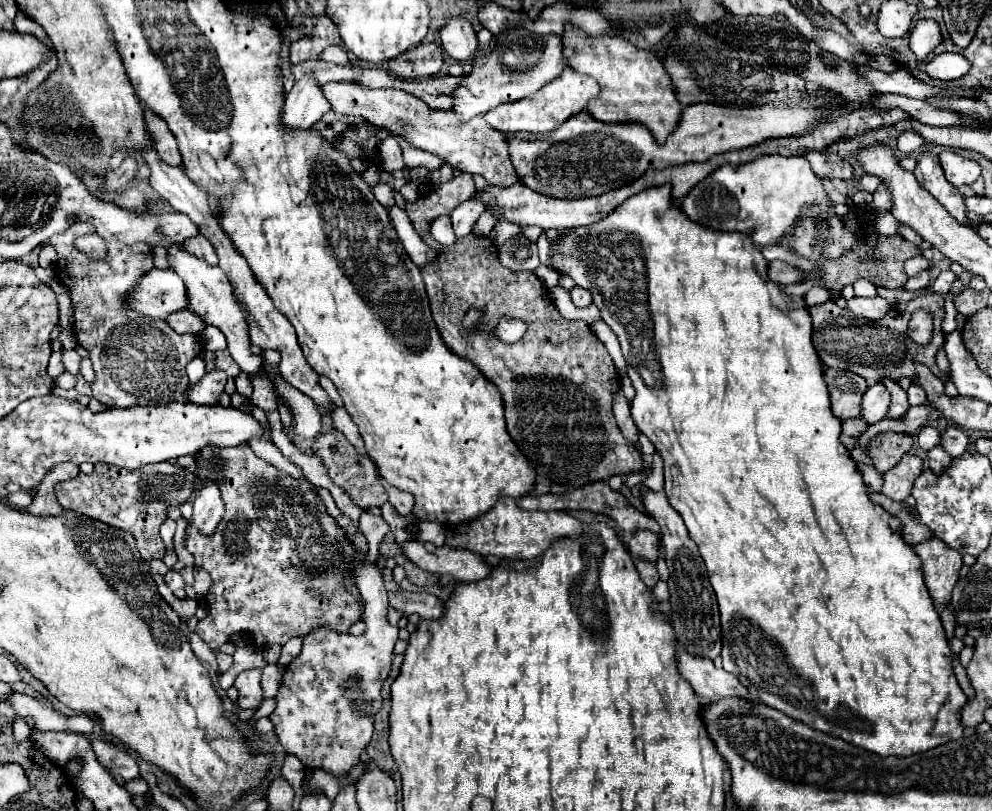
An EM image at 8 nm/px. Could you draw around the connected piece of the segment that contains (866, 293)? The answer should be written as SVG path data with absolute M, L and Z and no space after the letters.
M858 279L856 281L856 295L858 297L874 297L874 295L878 295L876 285L870 283L868 279Z

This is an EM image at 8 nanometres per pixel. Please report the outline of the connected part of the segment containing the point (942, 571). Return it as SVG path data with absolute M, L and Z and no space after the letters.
M928 539L914 545L914 553L922 559L924 581L936 607L948 605L950 593L958 581L962 567L962 555L940 543L940 539Z

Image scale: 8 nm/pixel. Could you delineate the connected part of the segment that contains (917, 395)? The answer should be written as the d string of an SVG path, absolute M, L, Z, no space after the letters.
M912 383L906 393L908 393L908 403L910 403L910 405L924 405L924 403L926 403L926 393L924 393L924 389L918 387L916 383Z

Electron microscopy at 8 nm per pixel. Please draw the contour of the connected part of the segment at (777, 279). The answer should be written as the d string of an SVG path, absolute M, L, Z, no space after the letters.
M772 261L768 265L768 279L772 279L774 283L802 283L804 275L800 275L800 271L784 261Z

